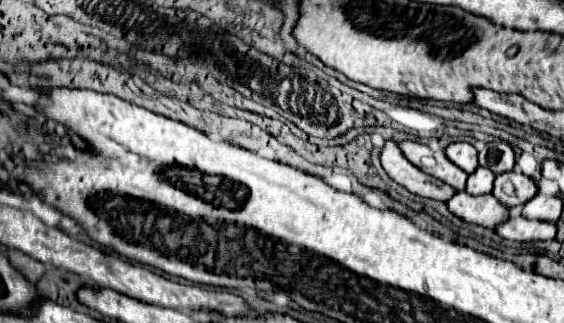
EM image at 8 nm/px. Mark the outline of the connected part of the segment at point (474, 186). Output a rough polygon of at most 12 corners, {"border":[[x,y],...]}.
{"border":[[476,168],[468,176],[466,192],[482,196],[492,192],[494,172]]}

